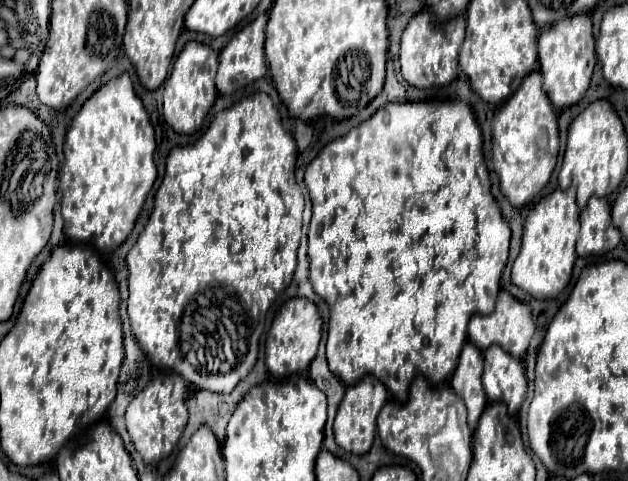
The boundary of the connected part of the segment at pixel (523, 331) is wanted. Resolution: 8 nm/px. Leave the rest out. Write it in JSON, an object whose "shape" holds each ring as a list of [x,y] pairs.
{"shape":[[[499,291],[495,311],[491,315],[473,315],[467,327],[469,341],[473,341],[479,349],[487,349],[489,345],[501,345],[507,353],[513,353],[515,357],[525,357],[525,351],[529,347],[529,341],[535,333],[533,315],[527,303],[511,297],[507,291]]]}

